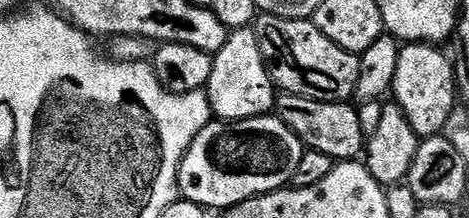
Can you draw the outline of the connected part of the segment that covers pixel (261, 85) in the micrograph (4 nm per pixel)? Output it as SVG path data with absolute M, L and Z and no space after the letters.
M253 27L239 28L227 35L222 49L213 53L212 78L206 83L210 111L219 121L247 120L274 112L276 89L270 80Z

